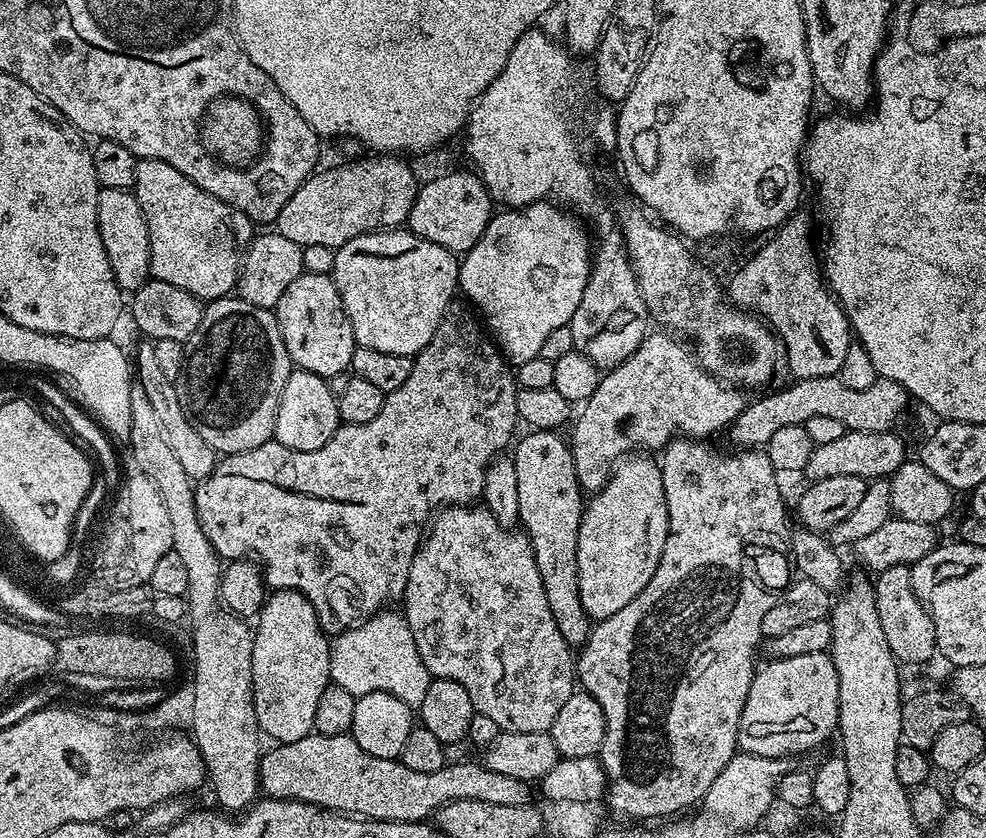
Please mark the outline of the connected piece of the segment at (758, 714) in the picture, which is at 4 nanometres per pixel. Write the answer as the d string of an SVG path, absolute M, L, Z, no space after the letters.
M828 652L769 659L767 663L765 668L757 667L750 682L750 694L746 694L746 706L742 706L736 739L739 751L779 760L800 756L837 731L838 670L834 670Z

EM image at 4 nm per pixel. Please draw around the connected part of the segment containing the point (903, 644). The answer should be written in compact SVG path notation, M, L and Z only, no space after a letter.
M909 565L890 566L890 570L875 577L878 622L882 622L882 634L886 634L886 646L895 654L897 661L904 664L924 664L937 655L934 622L924 603L914 594L912 569Z

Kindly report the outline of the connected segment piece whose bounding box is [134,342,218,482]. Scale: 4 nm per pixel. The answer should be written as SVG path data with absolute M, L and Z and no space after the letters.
M144 342L144 345L137 350L136 356L134 352L134 372L138 377L138 386L146 394L146 398L150 398L150 406L154 406L154 411L158 413L158 422L162 422L170 447L173 448L174 454L178 457L178 463L185 468L186 474L192 481L205 480L216 469L218 454L186 418L186 414L178 402L174 381L162 374L156 355L154 355L154 343Z

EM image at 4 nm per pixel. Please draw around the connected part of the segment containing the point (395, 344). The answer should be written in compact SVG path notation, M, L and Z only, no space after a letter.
M403 227L363 232L358 234L358 238L350 238L350 242L335 249L335 253L330 275L342 298L346 318L350 318L357 345L370 350L382 350L382 354L415 357L428 345L430 338L434 338L442 318L453 303L452 295L457 295L460 282L457 253L446 250L446 246L438 246L438 242L418 238L418 234Z

